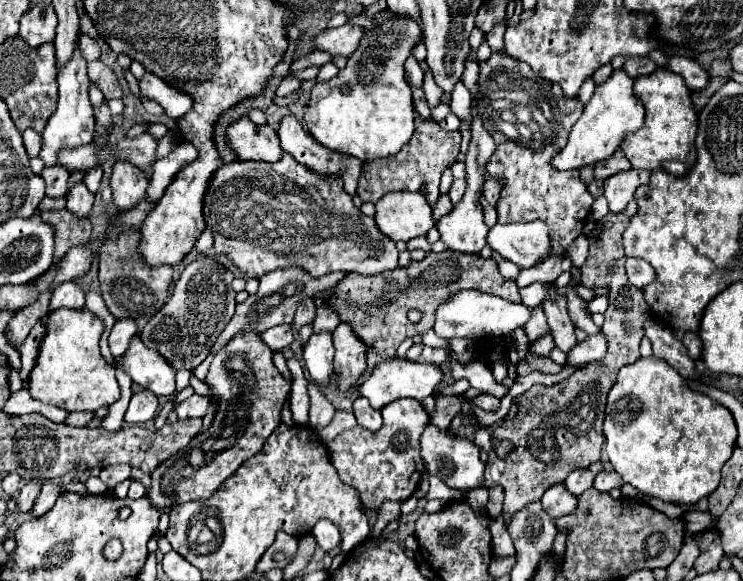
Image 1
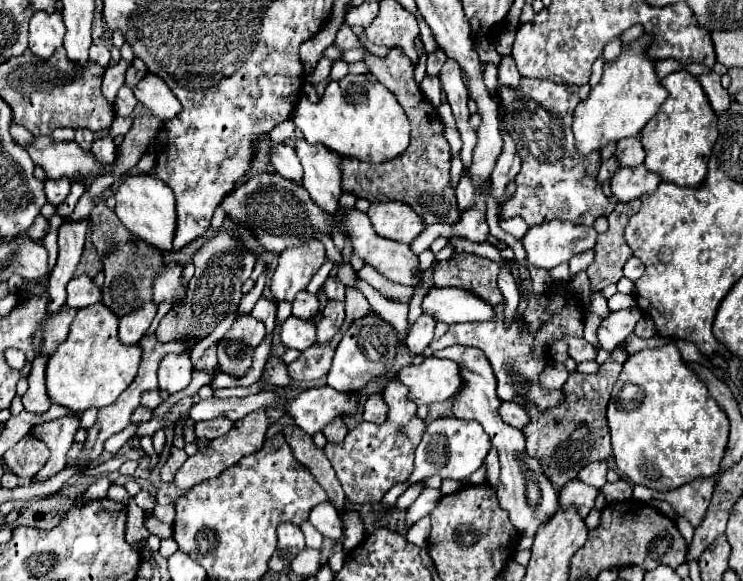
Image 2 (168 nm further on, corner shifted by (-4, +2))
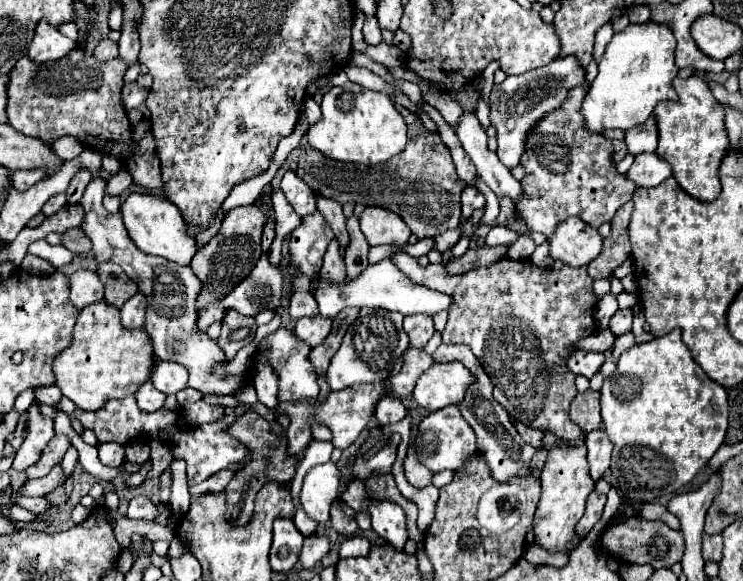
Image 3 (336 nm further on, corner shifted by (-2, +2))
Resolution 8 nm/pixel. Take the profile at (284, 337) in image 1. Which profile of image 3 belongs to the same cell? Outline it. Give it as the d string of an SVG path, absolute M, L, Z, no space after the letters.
M317 315L313 319L299 319L297 327L295 327L295 335L301 341L307 341L311 347L315 347L325 341L325 337L331 331L331 325L333 325L333 319L321 317L321 315Z

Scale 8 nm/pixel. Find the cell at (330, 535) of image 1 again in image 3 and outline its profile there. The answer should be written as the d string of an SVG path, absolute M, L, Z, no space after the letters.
M333 461L307 471L301 487L301 505L317 523L327 523L329 507L339 493L339 471Z

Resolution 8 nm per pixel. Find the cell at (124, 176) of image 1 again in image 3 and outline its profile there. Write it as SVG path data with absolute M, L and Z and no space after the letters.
M133 193L121 205L121 215L135 245L149 255L165 257L167 261L173 261L177 265L189 265L193 255L199 251L195 237L189 235L189 229L187 229L185 219L181 217L181 211L167 199Z

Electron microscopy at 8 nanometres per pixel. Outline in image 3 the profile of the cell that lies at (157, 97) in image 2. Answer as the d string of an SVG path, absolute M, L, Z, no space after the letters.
M127 83L125 87L123 87L123 105L125 105L125 109L129 111L129 109L137 109L139 105L143 105L145 103L145 99L147 99L147 89L145 87L141 87L139 83Z

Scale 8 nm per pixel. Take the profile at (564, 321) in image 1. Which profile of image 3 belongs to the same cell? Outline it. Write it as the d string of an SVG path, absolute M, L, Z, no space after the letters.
M575 351L571 355L571 359L567 361L569 369L575 373L575 375L583 375L587 379L591 379L603 365L605 361L605 355L603 353L587 353L587 351Z

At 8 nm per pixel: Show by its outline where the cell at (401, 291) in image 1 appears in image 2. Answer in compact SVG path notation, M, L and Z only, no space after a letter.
M457 253L447 261L441 261L433 269L433 287L461 287L483 297L491 305L503 301L503 293L497 287L497 275L501 265L469 253Z

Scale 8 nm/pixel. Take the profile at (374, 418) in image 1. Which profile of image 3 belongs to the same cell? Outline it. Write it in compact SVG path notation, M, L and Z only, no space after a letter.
M385 395L379 405L377 405L377 411L375 411L375 417L379 421L379 425L387 425L387 423L397 423L401 419L407 417L405 413L405 403L397 397L391 397L391 395Z

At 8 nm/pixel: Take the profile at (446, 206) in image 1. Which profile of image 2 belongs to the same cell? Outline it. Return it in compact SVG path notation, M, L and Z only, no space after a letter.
M457 155L452 157L451 169L450 169L450 183L452 188L455 189L457 187L463 170L464 170L464 167L460 159L460 156Z

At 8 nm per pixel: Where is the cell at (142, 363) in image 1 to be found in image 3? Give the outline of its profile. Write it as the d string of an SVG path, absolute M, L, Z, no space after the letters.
M159 361L155 365L155 373L151 375L151 381L157 391L165 395L175 395L187 387L187 369L179 363Z

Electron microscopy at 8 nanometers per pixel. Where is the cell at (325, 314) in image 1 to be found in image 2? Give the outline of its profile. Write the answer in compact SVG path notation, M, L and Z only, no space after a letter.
M329 277L323 285L323 291L329 301L345 301L345 285L339 279Z

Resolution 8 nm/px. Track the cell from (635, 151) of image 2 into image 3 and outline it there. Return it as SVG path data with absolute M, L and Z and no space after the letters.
M651 115L639 129L629 129L625 133L625 143L629 147L629 153L651 153L657 149L657 121L655 115Z

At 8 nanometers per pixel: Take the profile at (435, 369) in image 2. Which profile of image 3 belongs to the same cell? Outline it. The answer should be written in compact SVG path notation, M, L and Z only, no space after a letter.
M439 363L419 377L413 397L423 409L439 411L451 403L461 403L473 383L475 377L461 363Z

